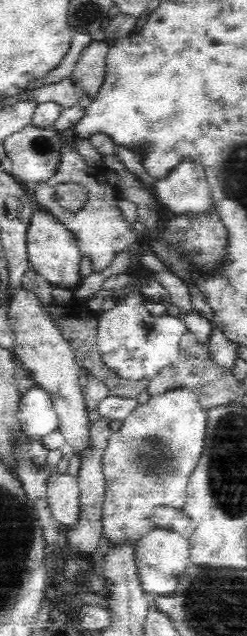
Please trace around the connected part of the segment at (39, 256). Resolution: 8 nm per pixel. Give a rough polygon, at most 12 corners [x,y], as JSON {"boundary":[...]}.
{"boundary":[[30,214],[26,256],[52,286],[80,278],[80,246],[58,218]]}

